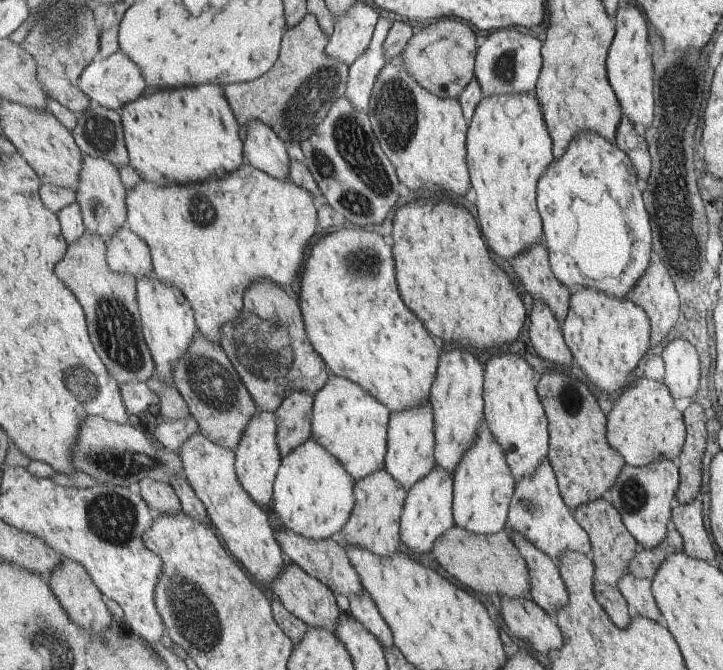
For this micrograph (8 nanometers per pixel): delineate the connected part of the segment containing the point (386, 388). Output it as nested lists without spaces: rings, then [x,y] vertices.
[[[351,224],[332,228],[321,233],[320,239],[311,247],[299,293],[308,337],[331,372],[360,384],[389,407],[391,412],[429,402],[441,354],[428,328],[403,300],[395,258],[387,232],[373,232]]]

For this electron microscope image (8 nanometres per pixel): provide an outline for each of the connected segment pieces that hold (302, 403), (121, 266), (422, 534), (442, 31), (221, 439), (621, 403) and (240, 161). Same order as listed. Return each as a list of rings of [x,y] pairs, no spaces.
[[[295,390],[276,410],[277,440],[283,457],[312,438],[314,400],[310,392]]]
[[[123,226],[108,243],[108,261],[114,271],[145,278],[154,272],[152,250],[129,226]]]
[[[442,466],[436,467],[408,491],[401,523],[403,544],[414,552],[432,552],[436,540],[456,524],[454,517],[454,476]]]
[[[455,18],[441,19],[424,29],[418,29],[403,52],[410,73],[423,88],[442,97],[459,98],[476,76],[477,34],[467,22]]]
[[[198,330],[188,352],[174,364],[174,384],[187,401],[191,414],[198,420],[199,432],[235,451],[252,416],[259,410],[221,344],[209,340]]]
[[[642,375],[635,378],[621,393],[613,397],[613,407],[608,412],[608,441],[633,467],[671,459],[678,461],[684,450],[688,429],[684,413],[677,410],[674,396],[668,385]]]
[[[199,84],[181,88],[153,88],[121,109],[130,164],[143,179],[159,185],[223,178],[247,162],[240,124],[225,86]]]

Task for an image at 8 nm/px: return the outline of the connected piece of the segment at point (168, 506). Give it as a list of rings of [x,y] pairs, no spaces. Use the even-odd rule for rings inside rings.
[[[143,479],[140,494],[156,514],[178,513],[183,511],[182,502],[173,485],[157,479]]]

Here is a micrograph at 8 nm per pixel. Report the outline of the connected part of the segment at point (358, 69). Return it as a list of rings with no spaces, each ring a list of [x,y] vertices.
[[[387,16],[380,18],[368,50],[350,68],[350,79],[345,95],[360,111],[367,114],[371,108],[371,97],[377,77],[388,62],[385,43],[393,23],[394,21]]]

